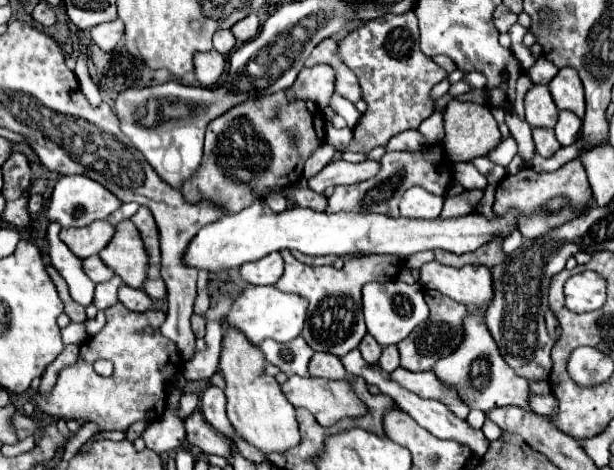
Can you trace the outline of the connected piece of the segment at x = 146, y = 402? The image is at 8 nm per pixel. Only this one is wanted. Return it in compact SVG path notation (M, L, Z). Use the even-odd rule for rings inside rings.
M116 303L114 307L106 309L108 323L100 333L90 337L80 345L80 357L74 365L64 367L58 375L58 381L50 393L34 393L36 407L54 419L76 419L76 421L94 421L104 431L126 431L134 421L154 421L164 413L166 407L166 383L182 371L182 357L178 355L178 349L174 343L170 343L160 333L160 325L164 323L166 315L162 311L148 311L148 313L134 313L128 311L122 303ZM144 327L152 327L154 335L142 335ZM96 359L110 359L114 363L112 377L100 377L92 365Z

